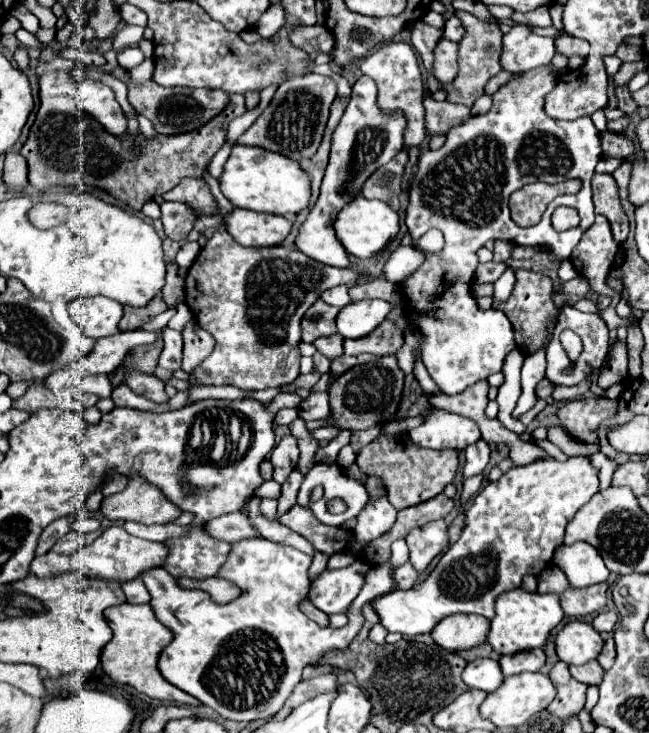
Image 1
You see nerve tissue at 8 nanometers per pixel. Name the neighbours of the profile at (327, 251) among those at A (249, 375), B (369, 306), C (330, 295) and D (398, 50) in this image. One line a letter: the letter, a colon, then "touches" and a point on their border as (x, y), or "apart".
A: touches (319, 261)
B: apart
C: apart
D: touches (389, 110)

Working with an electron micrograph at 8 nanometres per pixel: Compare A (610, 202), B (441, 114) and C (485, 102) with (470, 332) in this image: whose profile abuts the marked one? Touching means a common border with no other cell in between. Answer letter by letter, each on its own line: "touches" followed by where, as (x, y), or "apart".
A: touches (591, 194)
B: touches (457, 124)
C: touches (488, 110)

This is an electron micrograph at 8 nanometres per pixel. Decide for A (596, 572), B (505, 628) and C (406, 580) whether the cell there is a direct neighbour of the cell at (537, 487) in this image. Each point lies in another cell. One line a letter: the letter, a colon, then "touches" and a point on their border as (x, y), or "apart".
A: touches (554, 552)
B: touches (496, 598)
C: touches (408, 589)

